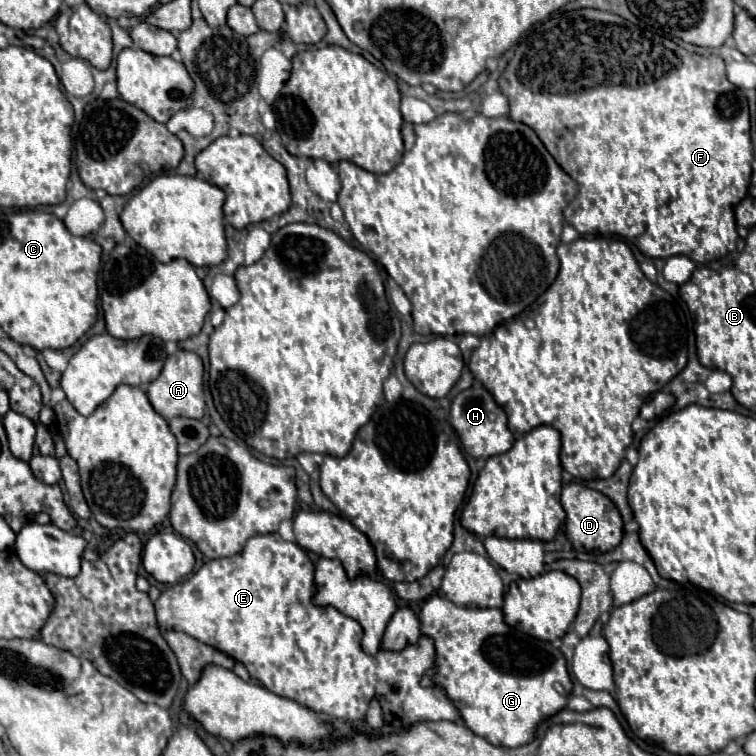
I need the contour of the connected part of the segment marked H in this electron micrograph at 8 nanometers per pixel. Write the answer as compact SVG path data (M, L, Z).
M478 382L472 388L462 390L454 398L452 410L450 410L450 424L454 426L462 442L462 448L474 458L490 458L490 456L508 452L514 444L514 436L506 424L506 412L496 404L494 396Z

